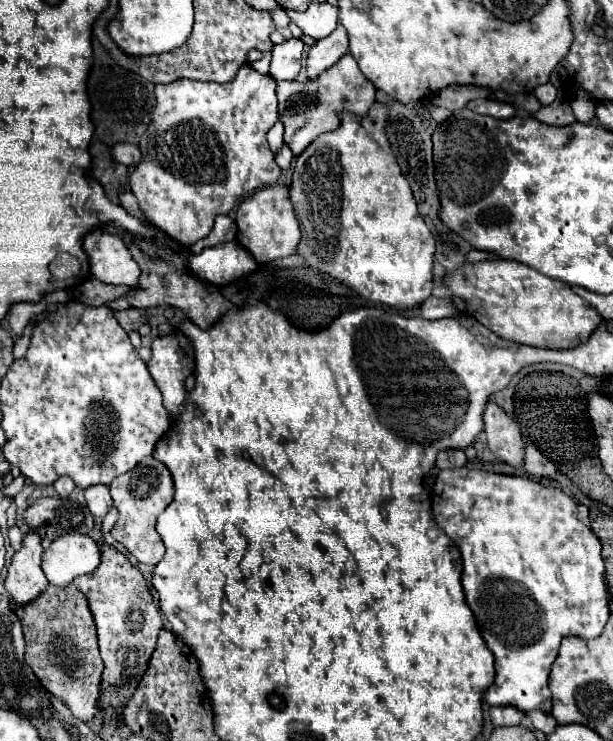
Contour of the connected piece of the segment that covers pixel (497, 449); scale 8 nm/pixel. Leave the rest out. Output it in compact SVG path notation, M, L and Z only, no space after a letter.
M495 403L487 405L483 419L491 453L511 467L523 467L524 442L517 421Z

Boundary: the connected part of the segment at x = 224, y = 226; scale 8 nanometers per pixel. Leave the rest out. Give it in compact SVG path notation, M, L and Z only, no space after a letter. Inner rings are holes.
M221 215L221 217L217 217L215 227L211 229L211 233L209 233L205 239L197 241L197 243L191 247L191 251L193 251L193 253L201 253L205 247L213 247L213 245L217 245L217 243L235 241L235 237L237 237L235 221L233 221L229 215Z

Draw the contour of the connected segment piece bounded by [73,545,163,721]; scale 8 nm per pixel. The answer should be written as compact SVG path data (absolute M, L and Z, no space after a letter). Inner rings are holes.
M103 545L101 549L101 565L94 572L75 578L73 585L89 597L89 609L97 623L99 649L105 663L97 705L109 719L119 721L123 719L123 707L133 697L157 645L157 635L163 627L161 613L153 605L153 597L141 571L109 545Z

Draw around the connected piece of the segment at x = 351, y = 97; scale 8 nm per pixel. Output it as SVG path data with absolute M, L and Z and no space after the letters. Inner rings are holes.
M351 53L341 57L333 67L323 71L315 83L277 83L279 97L279 115L285 125L285 143L295 155L299 155L317 135L325 131L335 131L339 127L339 111L351 111L357 115L367 115L369 107L375 103L375 87L359 71L357 61Z

